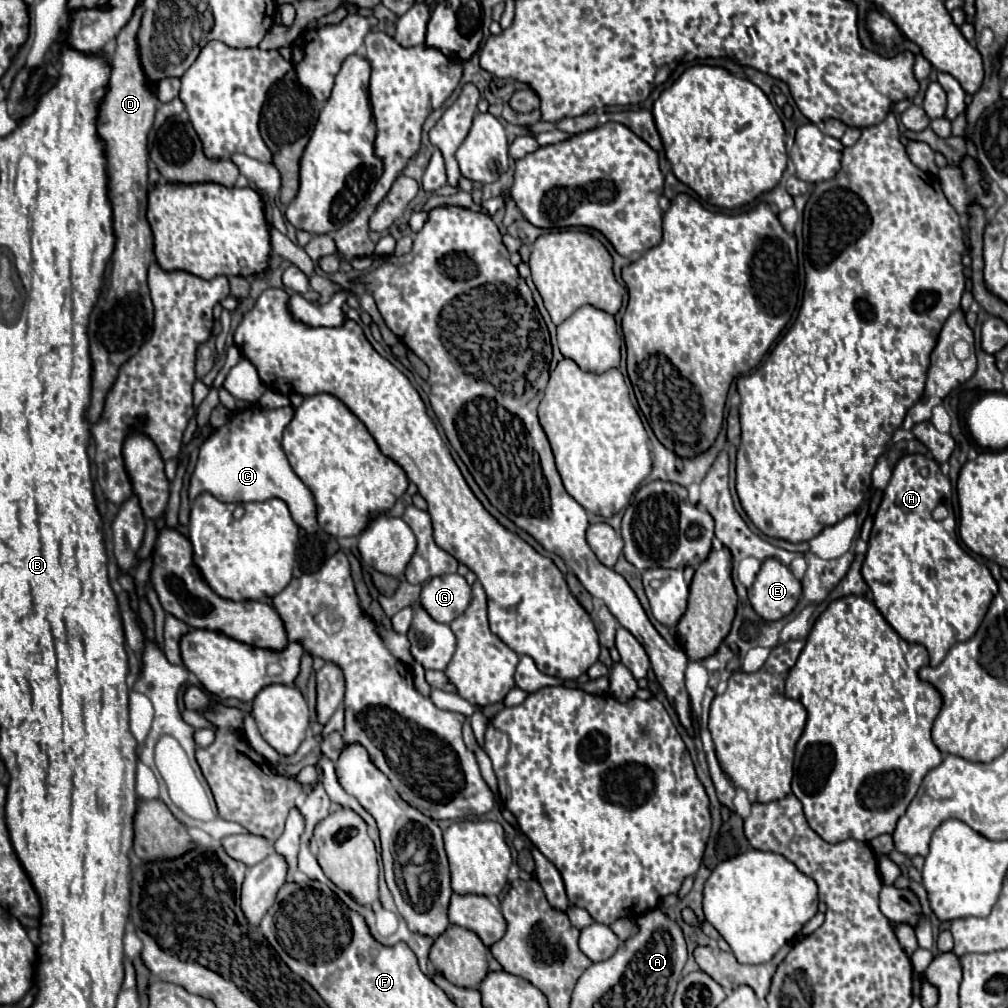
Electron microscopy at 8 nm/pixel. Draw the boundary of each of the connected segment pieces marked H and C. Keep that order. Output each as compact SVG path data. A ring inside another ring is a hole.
M905 455L897 461L893 477L883 491L881 505L877 509L873 531L869 539L869 551L863 563L863 579L873 591L873 599L887 623L909 643L921 643L927 647L931 665L939 665L953 643L973 637L979 621L983 621L989 603L997 595L998 584L991 571L977 563L957 541L955 515L943 521L933 519L933 509L951 497L951 483L939 471L939 465L923 455Z
M253 405L245 411L237 411L235 415L231 415L229 423L215 429L213 435L201 445L189 485L189 499L193 501L203 491L213 493L225 503L251 503L279 497L287 501L295 523L307 533L315 533L317 519L313 495L293 473L281 446L283 429L293 419L293 413L293 407L265 409Z

